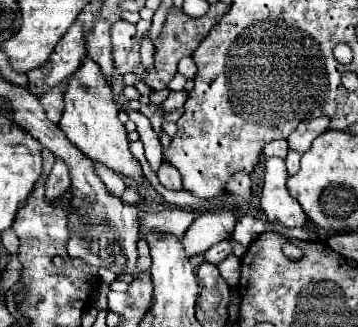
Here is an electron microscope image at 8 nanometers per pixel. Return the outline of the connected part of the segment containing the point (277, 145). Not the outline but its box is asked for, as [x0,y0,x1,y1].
[263,140,287,158]

